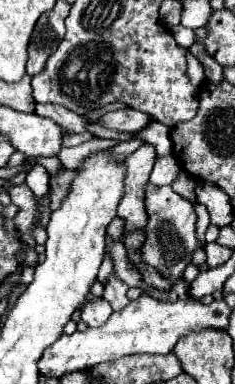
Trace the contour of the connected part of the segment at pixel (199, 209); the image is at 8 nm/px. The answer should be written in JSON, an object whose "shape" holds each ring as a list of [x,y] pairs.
{"shape":[[[195,203],[195,213],[197,213],[197,239],[201,239],[201,247],[205,247],[205,231],[209,227],[209,213],[203,205]]]}

